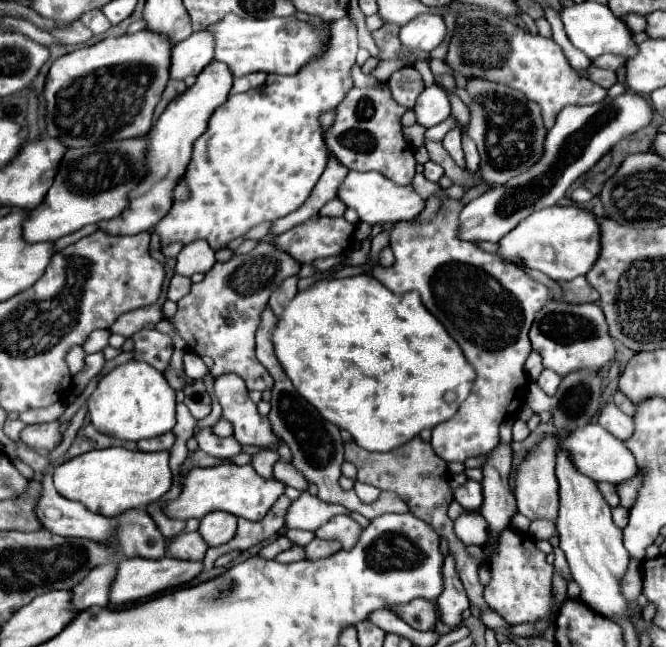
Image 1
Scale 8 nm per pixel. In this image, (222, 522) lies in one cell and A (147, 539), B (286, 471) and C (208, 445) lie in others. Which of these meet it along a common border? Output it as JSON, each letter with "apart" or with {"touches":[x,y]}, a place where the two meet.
{"A":"apart","B":"apart","C":"apart"}

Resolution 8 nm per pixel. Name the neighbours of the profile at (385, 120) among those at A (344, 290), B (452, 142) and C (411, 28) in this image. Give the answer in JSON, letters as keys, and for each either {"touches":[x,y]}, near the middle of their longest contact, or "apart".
{"A":"apart","B":"apart","C":"apart"}

